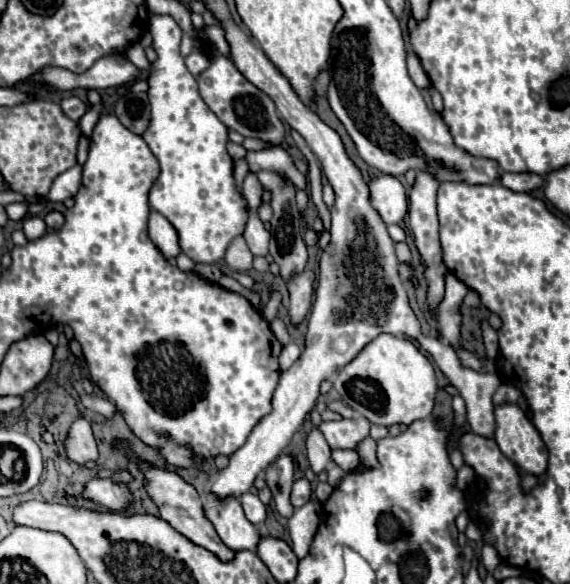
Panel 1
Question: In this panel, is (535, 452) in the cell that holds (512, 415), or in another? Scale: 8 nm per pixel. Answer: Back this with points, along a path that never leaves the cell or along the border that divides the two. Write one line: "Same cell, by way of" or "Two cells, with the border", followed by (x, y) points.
Same cell, by way of (528, 444)

